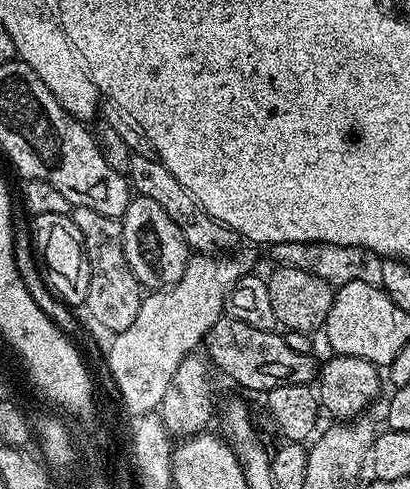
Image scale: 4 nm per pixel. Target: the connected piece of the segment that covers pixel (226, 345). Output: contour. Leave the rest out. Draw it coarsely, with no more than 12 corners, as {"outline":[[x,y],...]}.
{"outline":[[223,317],[205,354],[232,382],[265,393],[310,385],[319,360],[277,330]]}

